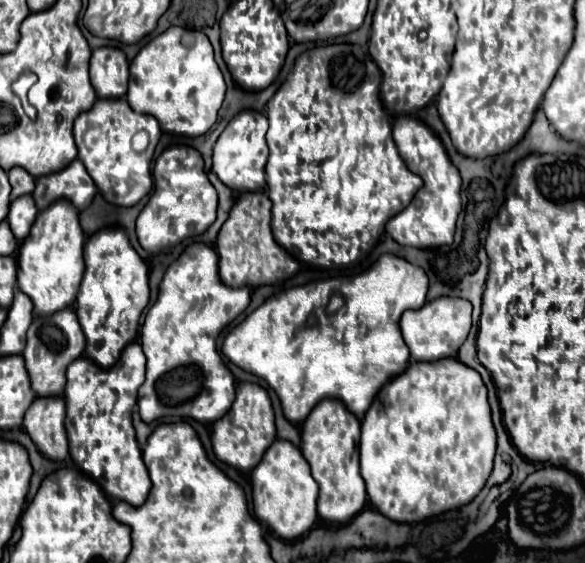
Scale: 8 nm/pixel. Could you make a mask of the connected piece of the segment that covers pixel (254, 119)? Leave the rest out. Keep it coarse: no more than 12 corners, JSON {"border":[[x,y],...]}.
{"border":[[242,110],[216,140],[212,170],[264,190],[268,120]]}

